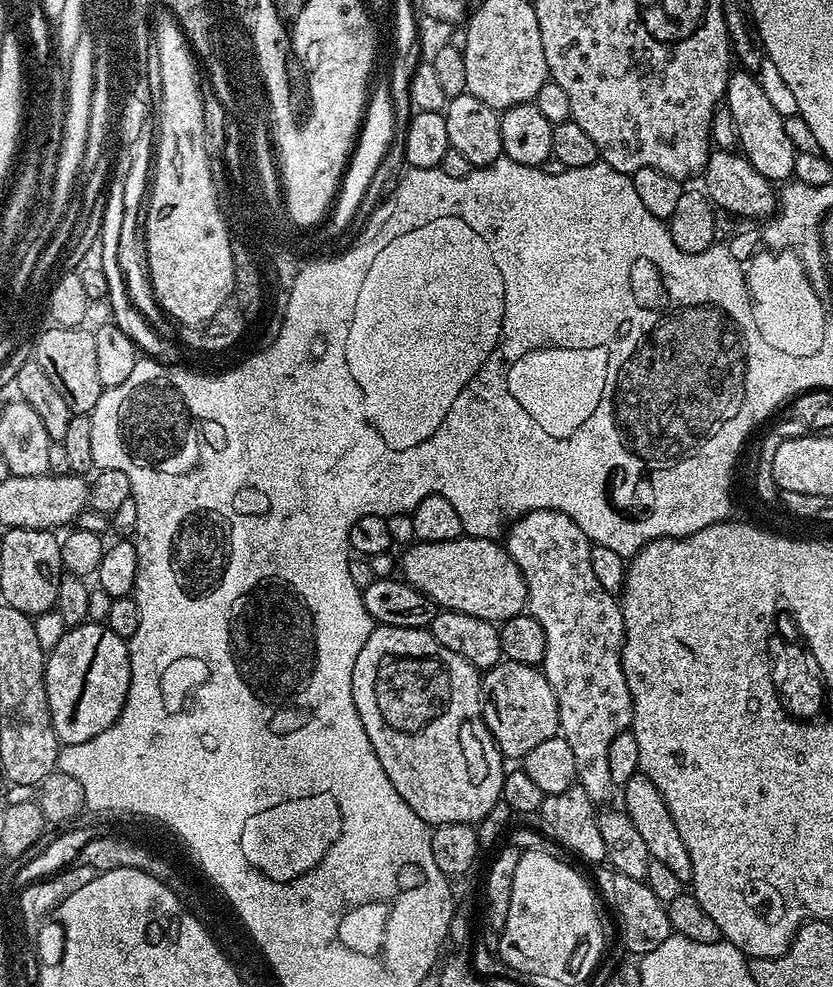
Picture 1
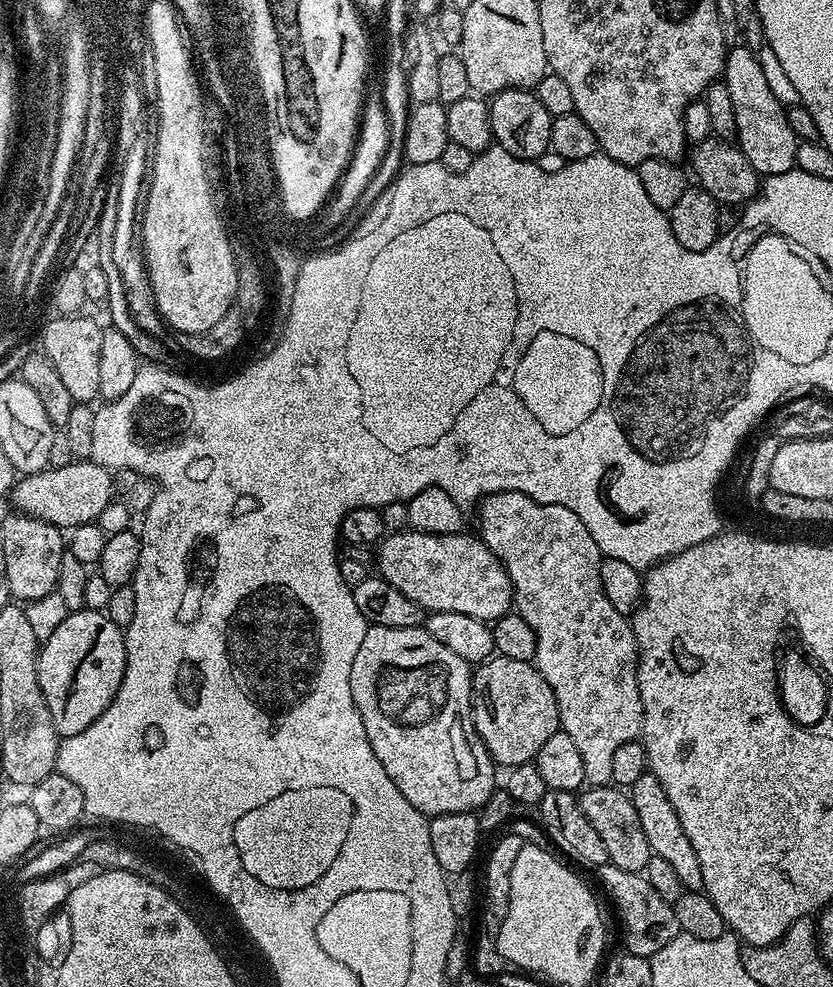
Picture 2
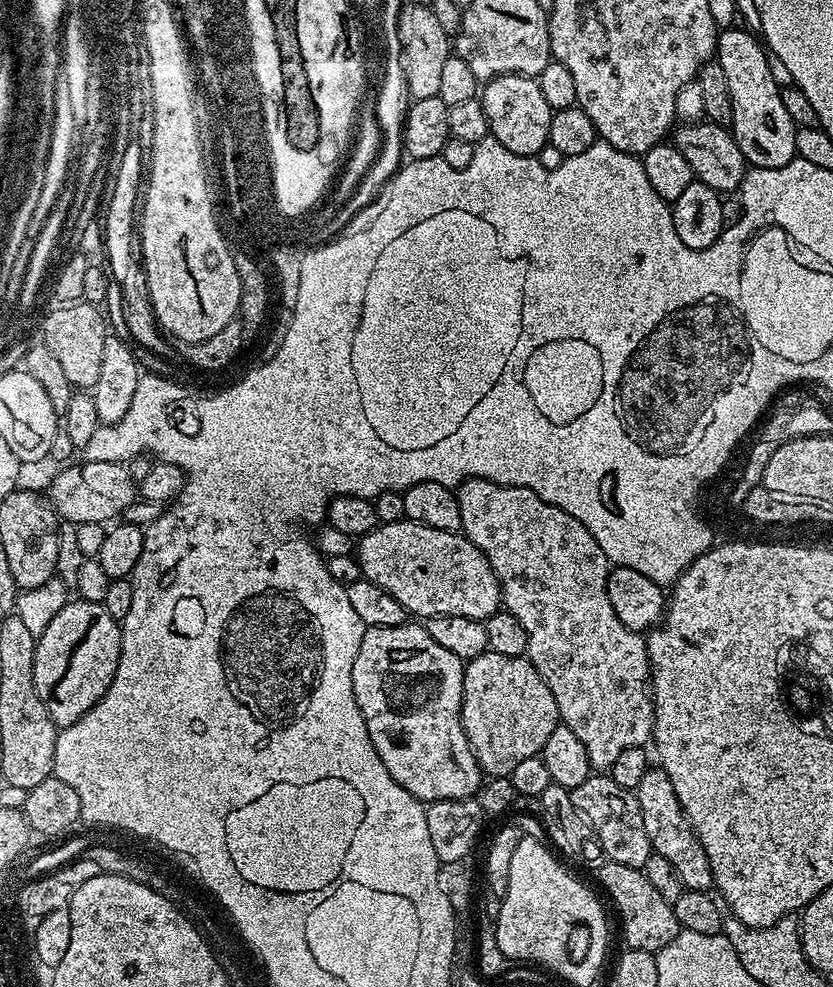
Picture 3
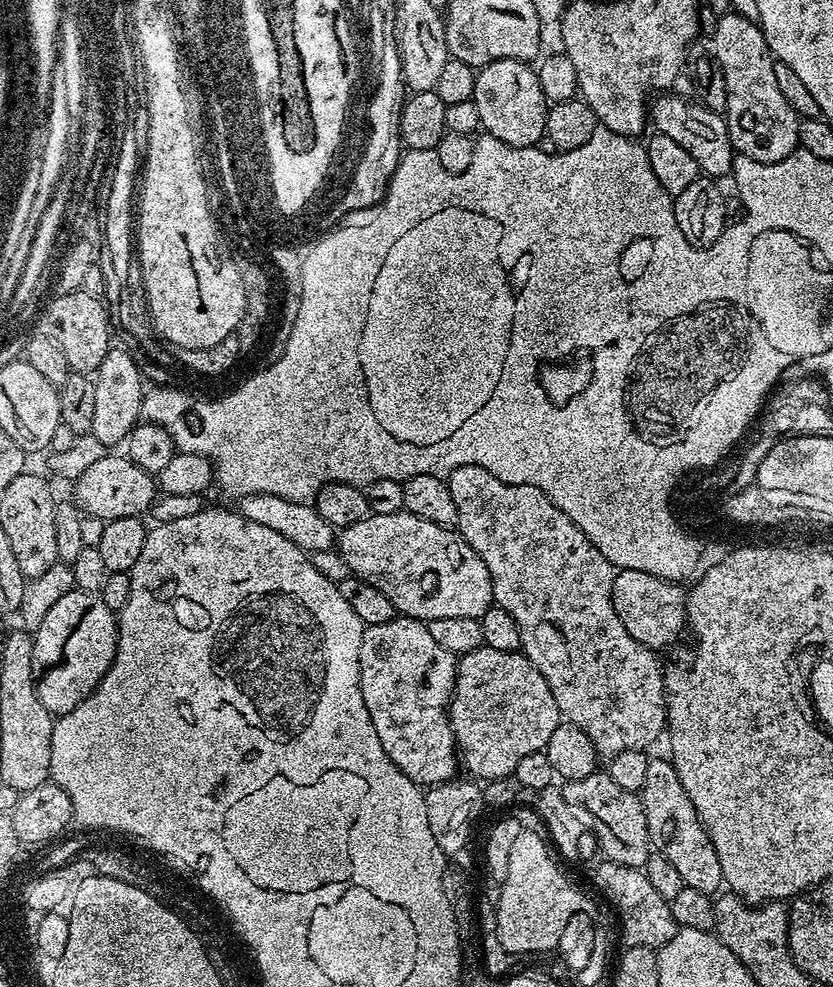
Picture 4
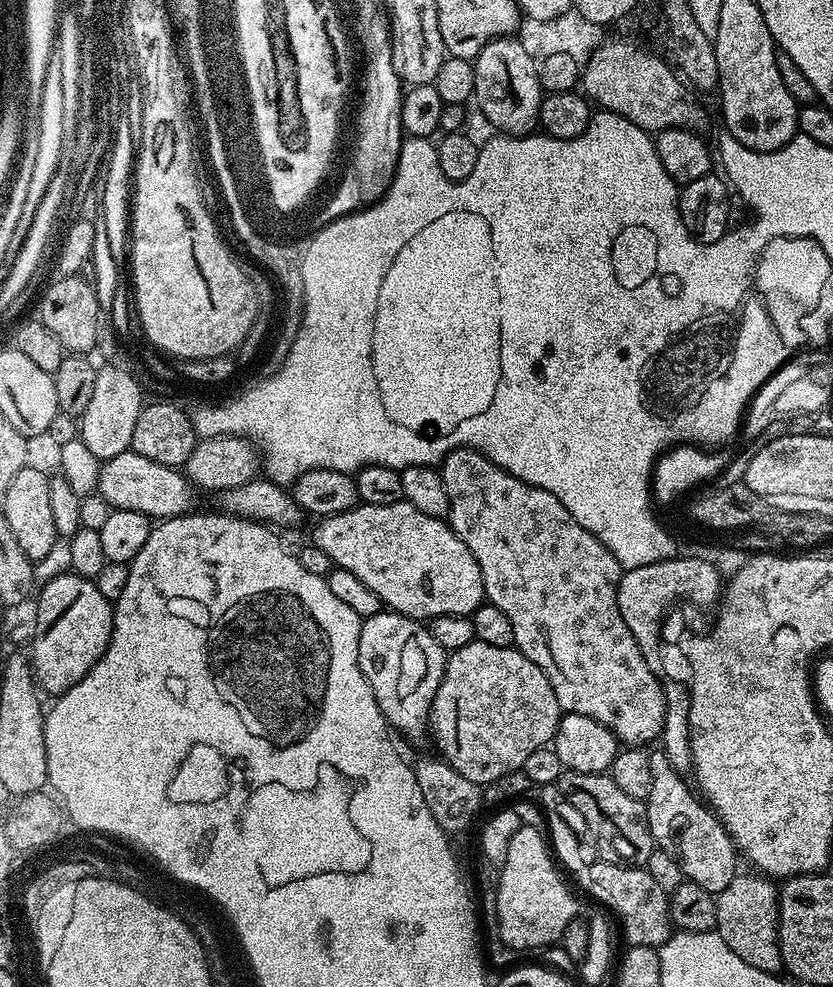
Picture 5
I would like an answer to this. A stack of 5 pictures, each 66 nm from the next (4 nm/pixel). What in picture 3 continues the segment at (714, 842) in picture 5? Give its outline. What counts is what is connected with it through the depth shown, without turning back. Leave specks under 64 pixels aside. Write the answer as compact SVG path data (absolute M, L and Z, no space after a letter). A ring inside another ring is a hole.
M649 766L642 782L634 789L638 798L638 806L642 806L642 823L646 826L646 834L650 837L652 851L662 854L674 870L678 870L678 878L682 878L685 889L690 892L707 892L713 887L710 858L706 858L706 850L702 850L702 842L690 826L682 806L678 802L678 794L674 794L674 786L670 778L659 766Z

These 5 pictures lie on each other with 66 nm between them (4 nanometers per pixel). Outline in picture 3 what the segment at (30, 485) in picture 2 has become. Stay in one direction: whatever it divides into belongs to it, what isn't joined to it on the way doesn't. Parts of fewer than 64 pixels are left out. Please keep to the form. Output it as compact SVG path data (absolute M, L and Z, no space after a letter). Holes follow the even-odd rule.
M84 460L80 464L64 466L52 480L50 503L61 521L69 524L102 524L115 521L138 496L138 484L131 471L123 463L115 460L92 462Z

